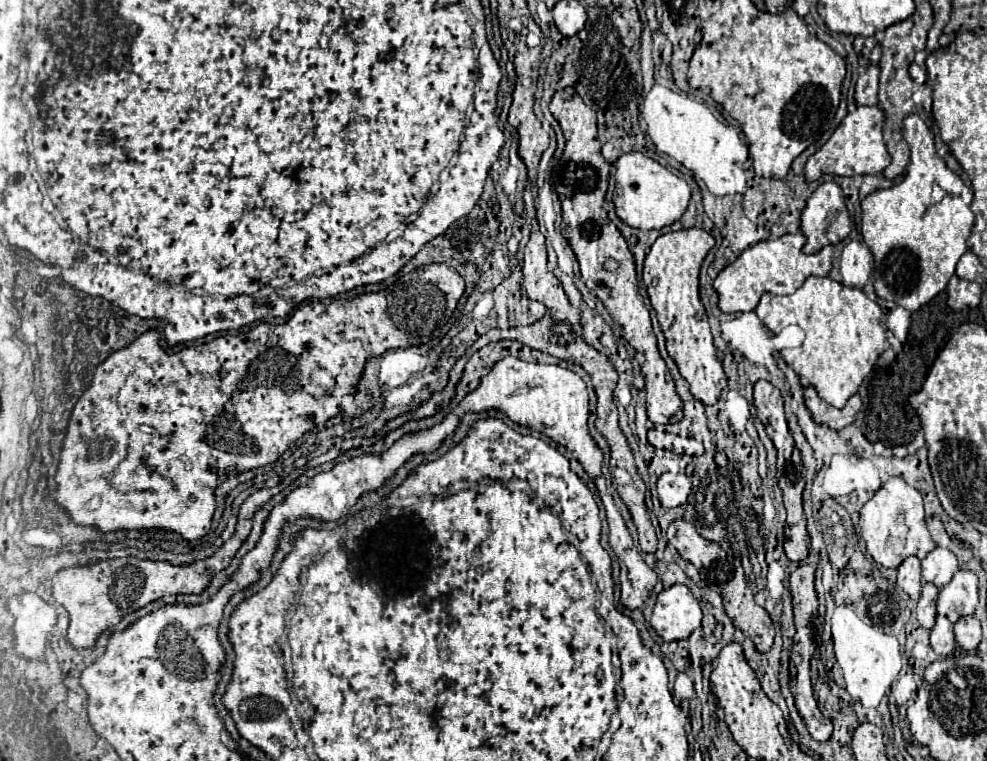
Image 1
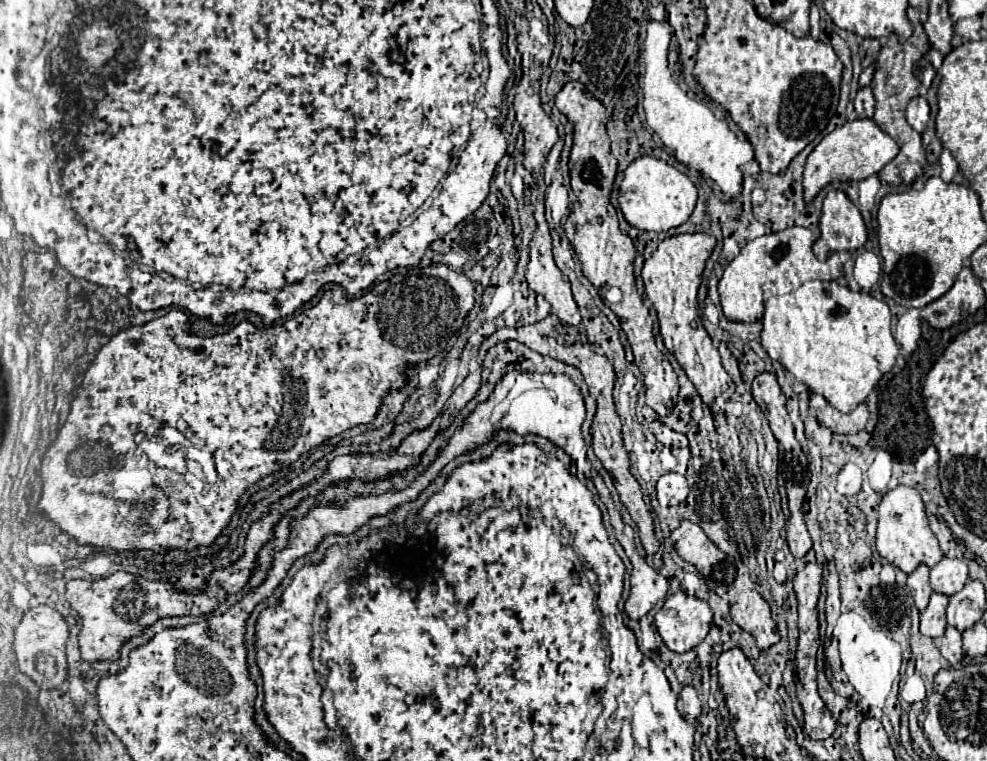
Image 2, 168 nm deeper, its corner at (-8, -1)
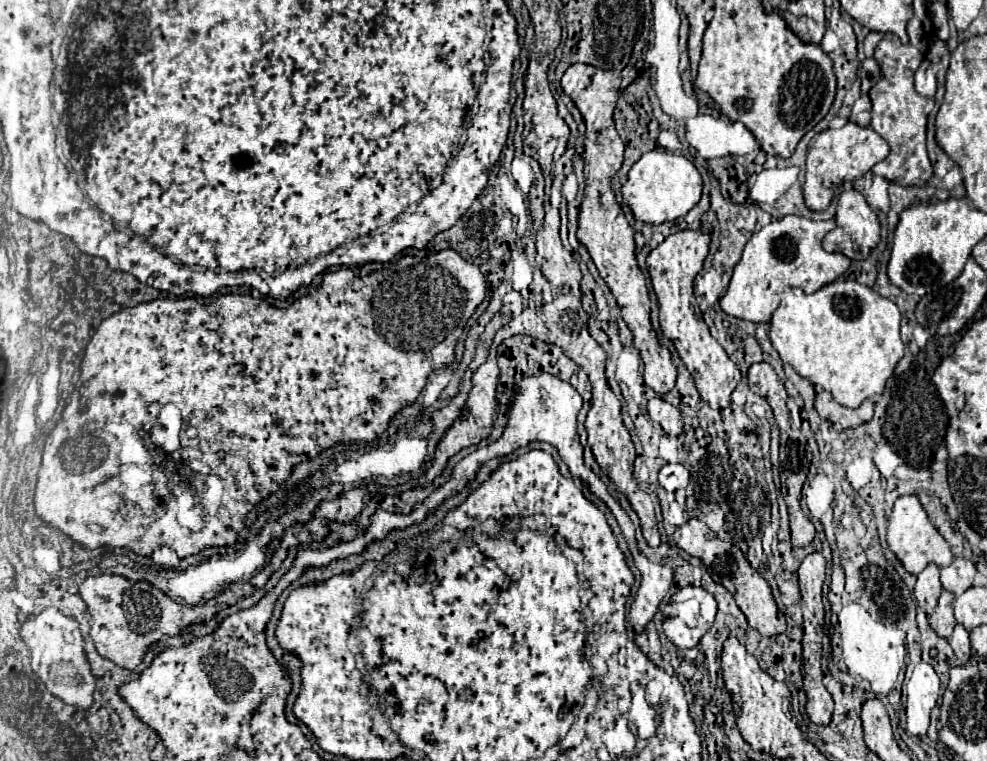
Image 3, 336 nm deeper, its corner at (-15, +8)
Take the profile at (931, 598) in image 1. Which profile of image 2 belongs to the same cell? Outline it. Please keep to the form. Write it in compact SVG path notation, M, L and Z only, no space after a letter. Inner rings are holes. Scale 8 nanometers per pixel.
M931 593L931 601L927 609L921 613L921 633L927 637L943 637L947 621L945 621L945 609L947 609L947 597L943 593Z

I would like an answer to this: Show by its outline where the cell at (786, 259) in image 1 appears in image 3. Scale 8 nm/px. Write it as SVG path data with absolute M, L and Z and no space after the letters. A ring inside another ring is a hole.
M784 216L780 220L772 220L748 240L744 254L734 268L732 280L720 298L720 308L728 316L754 324L770 322L784 290L802 288L806 294L812 294L844 276L850 260L844 254L828 254L822 248L822 238L834 228L836 224L832 220L814 222L800 216Z

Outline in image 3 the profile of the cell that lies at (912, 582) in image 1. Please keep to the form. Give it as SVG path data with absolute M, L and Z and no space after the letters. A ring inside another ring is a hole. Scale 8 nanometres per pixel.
M928 564L918 574L918 582L916 582L916 588L914 588L914 596L918 600L918 606L926 612L926 616L930 616L934 612L940 592L942 592L942 584L940 584L940 578L938 578L938 566Z

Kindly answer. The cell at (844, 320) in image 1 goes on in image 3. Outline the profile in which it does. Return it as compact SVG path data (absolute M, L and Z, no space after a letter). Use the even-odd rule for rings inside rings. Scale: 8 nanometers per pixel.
M834 280L814 294L792 290L784 292L780 298L780 306L772 314L768 336L784 364L790 364L814 386L828 390L838 404L848 408L858 408L866 398L884 392L886 380L892 376L896 364L904 356L904 342L900 338L900 312L892 300L854 280Z

